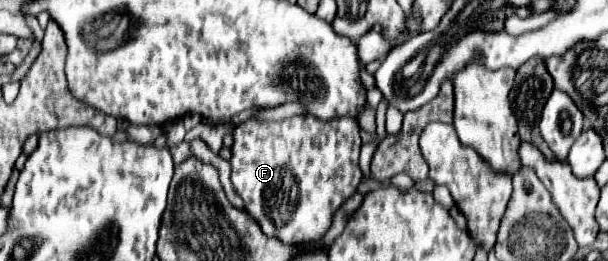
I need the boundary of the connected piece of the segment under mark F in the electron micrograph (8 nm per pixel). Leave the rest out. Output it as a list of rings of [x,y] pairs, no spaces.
[[[293,115],[275,123],[249,119],[235,127],[233,137],[231,183],[261,229],[283,241],[319,241],[327,233],[333,213],[357,191],[361,181],[361,137],[353,117],[321,121],[313,115]]]

